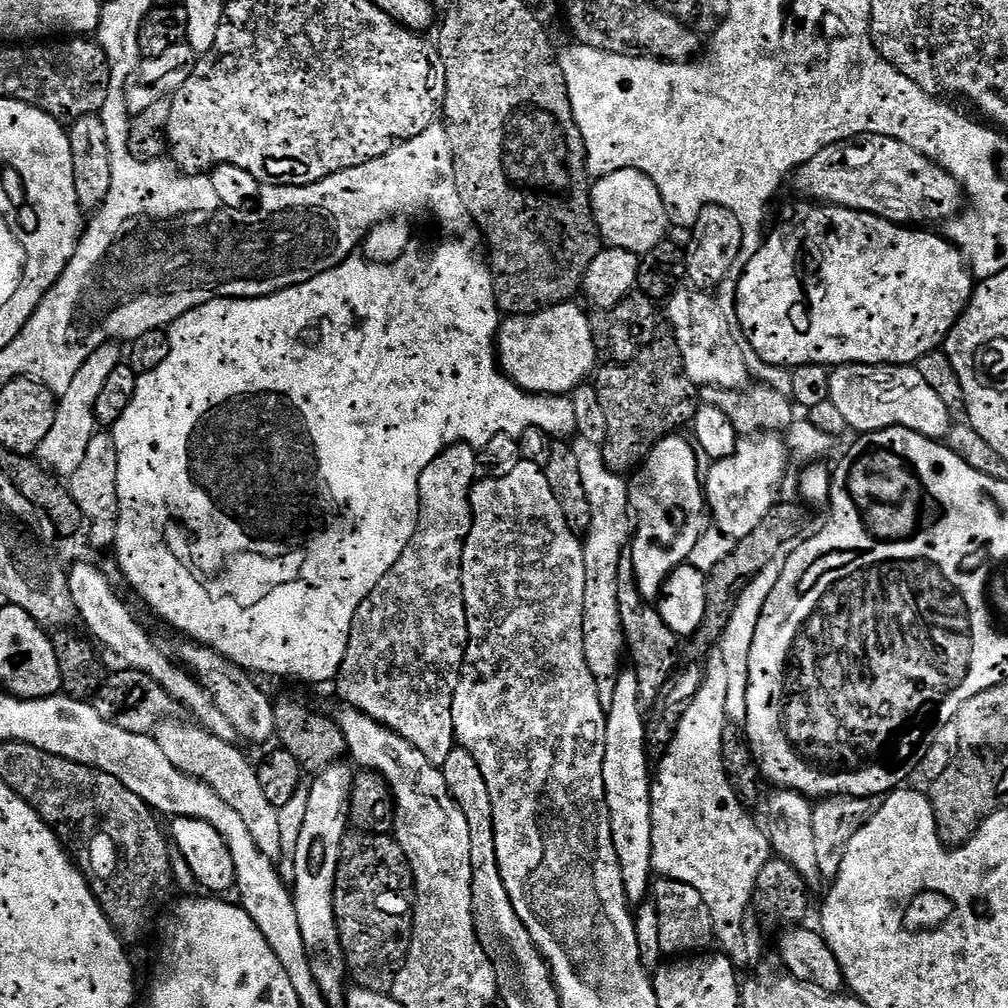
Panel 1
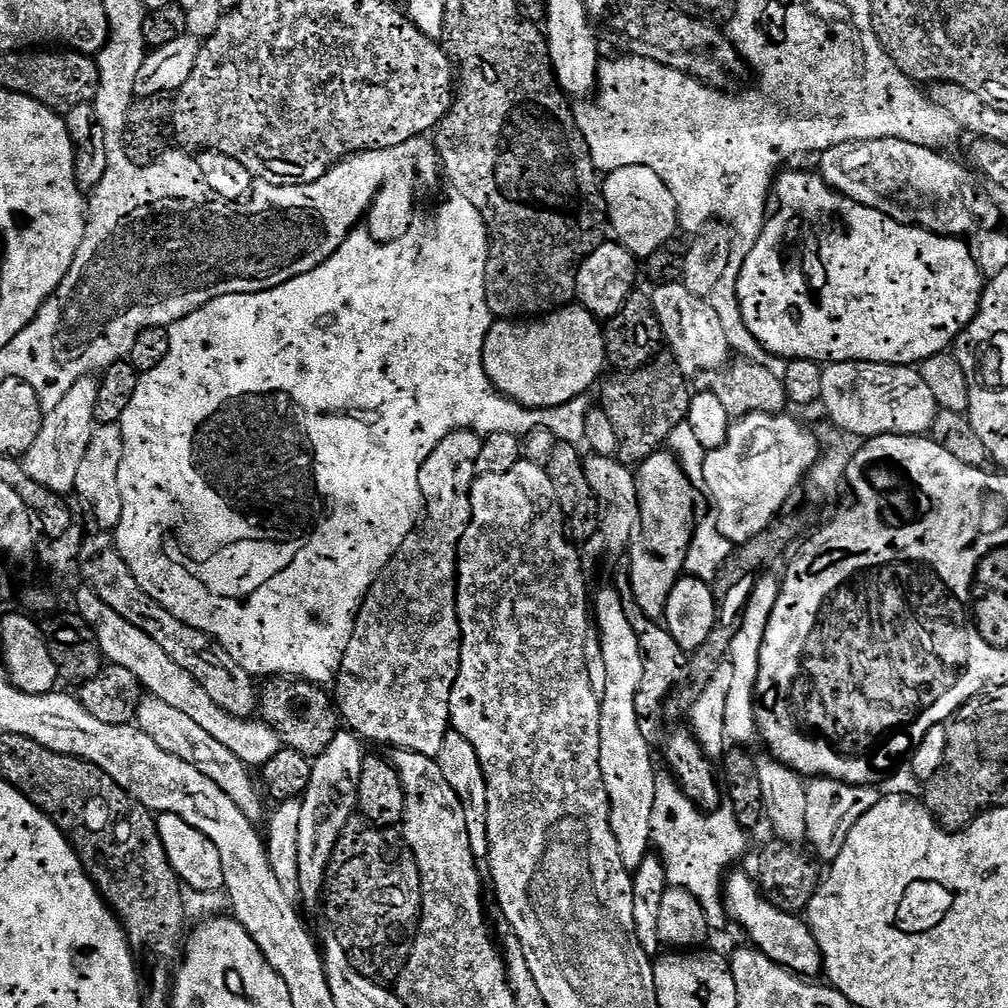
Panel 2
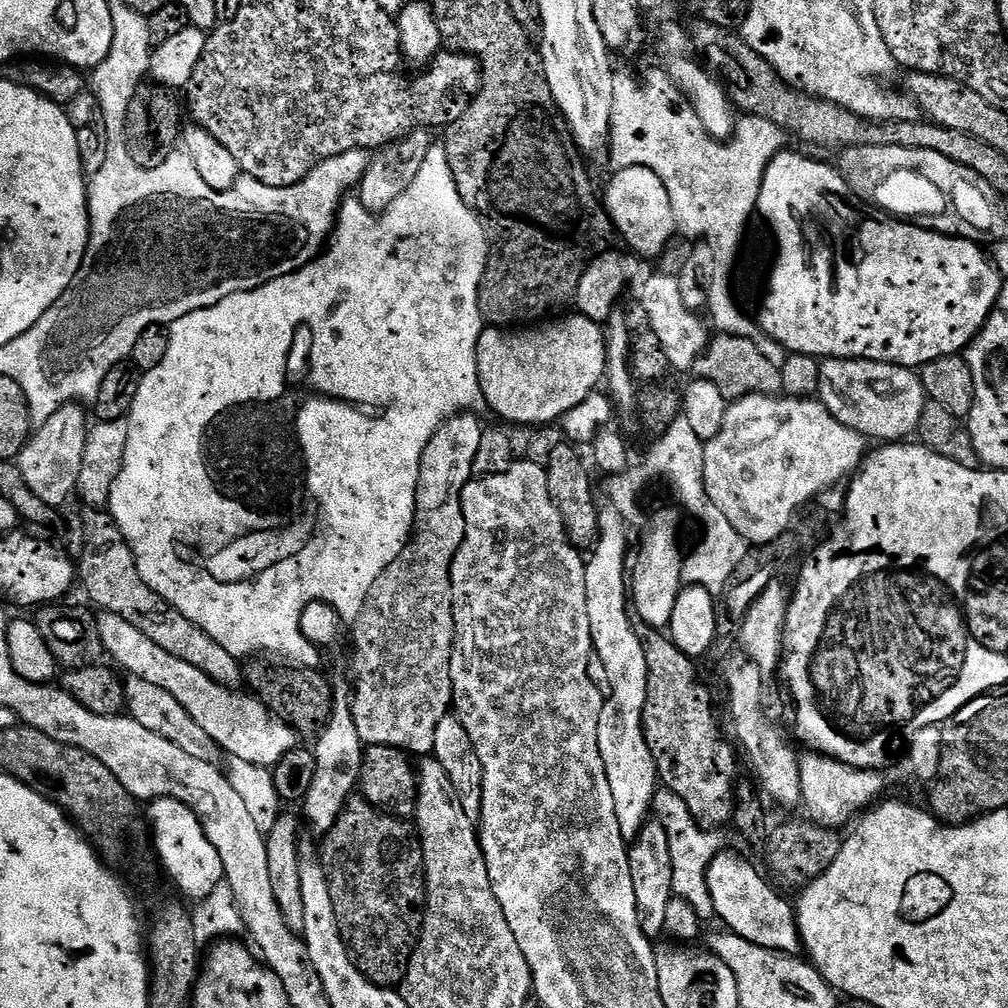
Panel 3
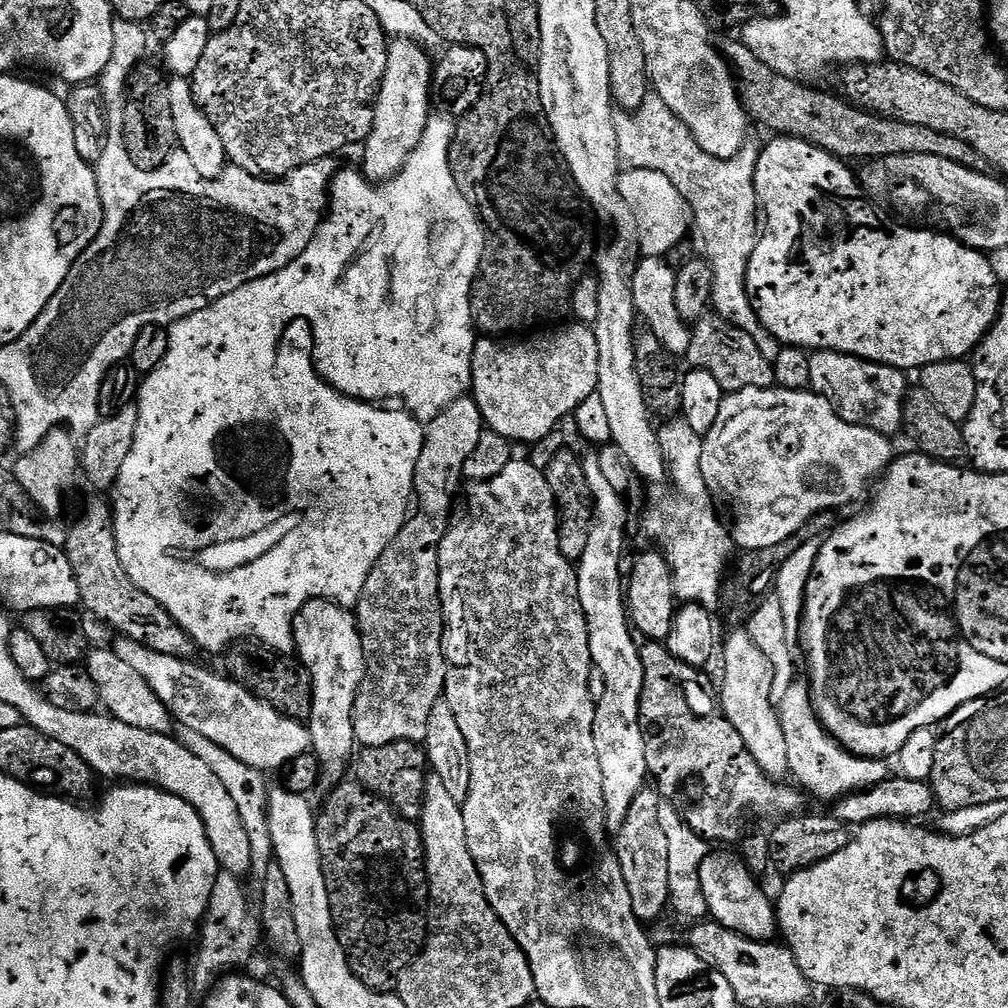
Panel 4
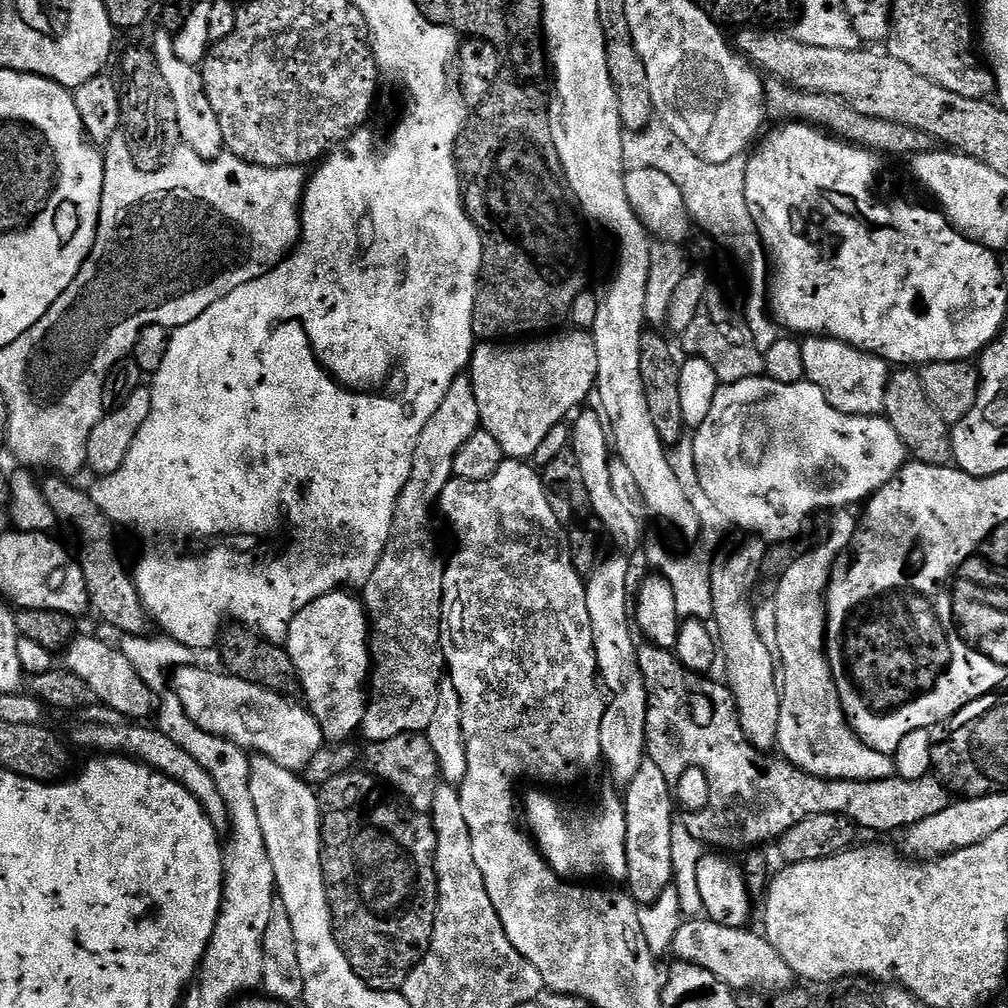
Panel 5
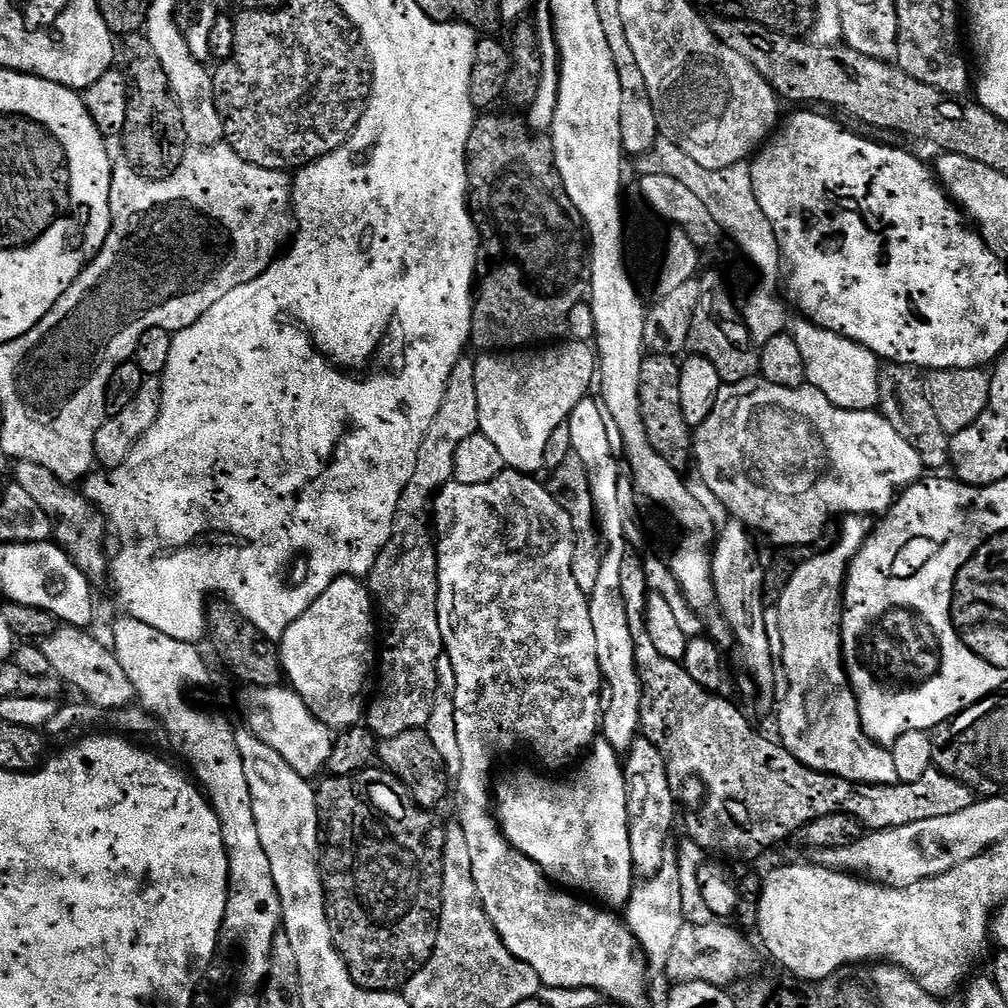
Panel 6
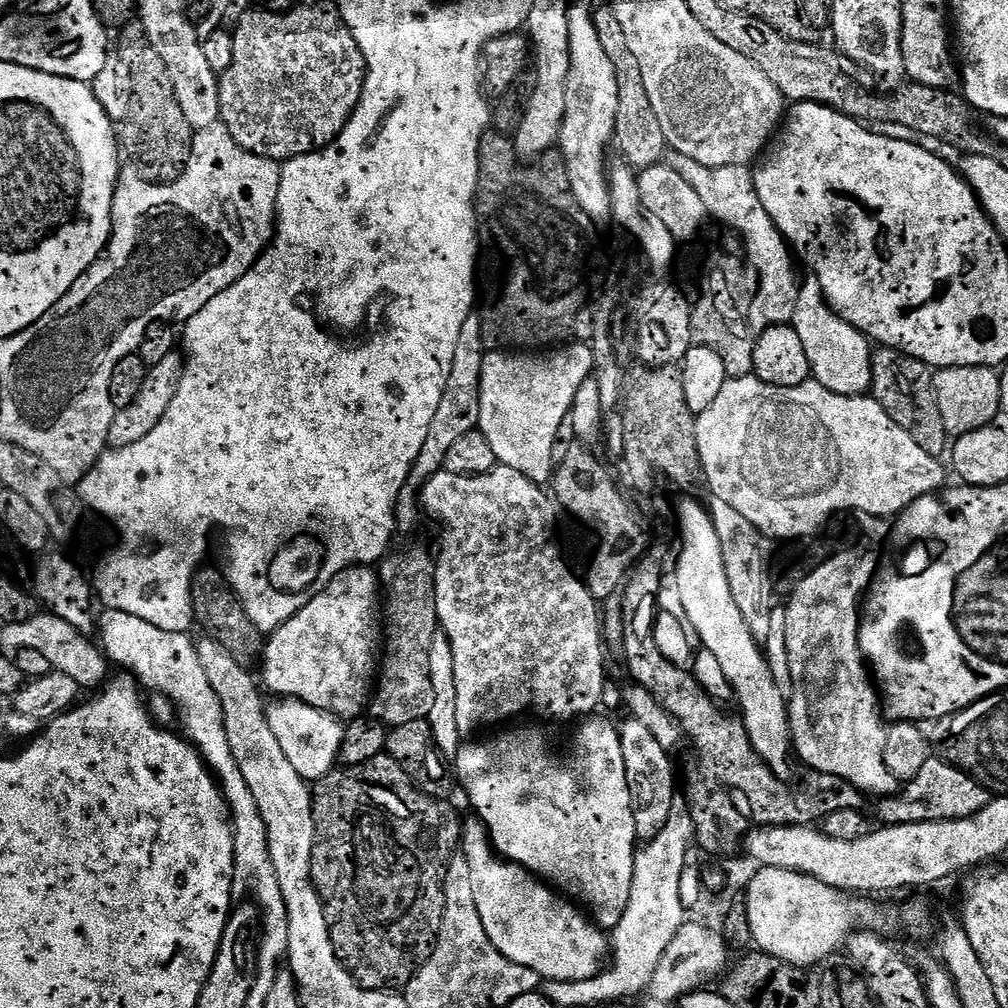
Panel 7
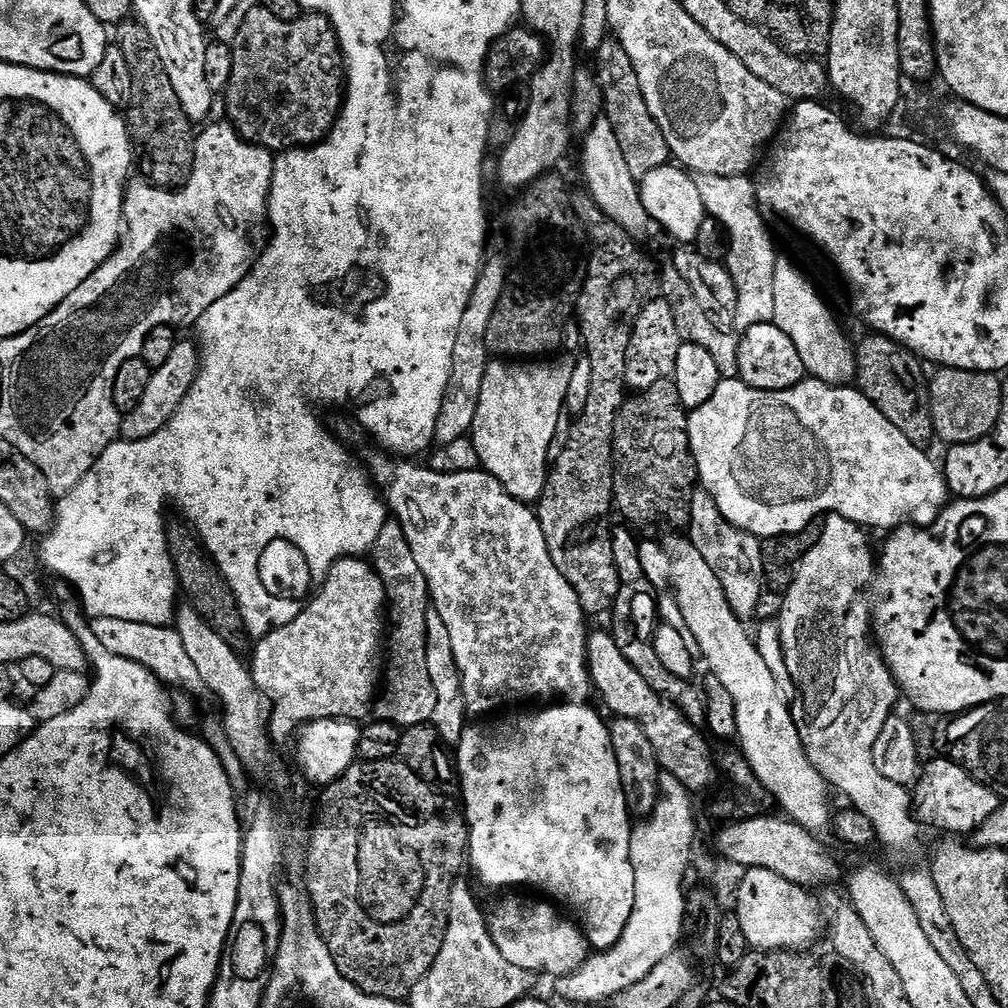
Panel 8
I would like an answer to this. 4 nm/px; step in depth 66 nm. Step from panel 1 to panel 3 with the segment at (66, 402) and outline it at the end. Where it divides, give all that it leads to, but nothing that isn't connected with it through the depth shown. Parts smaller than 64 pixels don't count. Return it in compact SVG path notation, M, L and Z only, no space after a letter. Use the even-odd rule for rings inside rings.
M73 402L55 411L46 423L35 429L16 459L23 481L42 502L55 508L75 491L82 470L82 455L89 425L81 408L79 403Z

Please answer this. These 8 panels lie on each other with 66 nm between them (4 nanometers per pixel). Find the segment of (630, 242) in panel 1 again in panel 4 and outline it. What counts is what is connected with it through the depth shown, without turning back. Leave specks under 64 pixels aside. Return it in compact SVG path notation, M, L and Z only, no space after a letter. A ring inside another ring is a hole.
M630 168L621 173L619 193L630 211L637 247L649 259L667 257L670 249L679 247L689 231L687 204L672 182L660 171Z

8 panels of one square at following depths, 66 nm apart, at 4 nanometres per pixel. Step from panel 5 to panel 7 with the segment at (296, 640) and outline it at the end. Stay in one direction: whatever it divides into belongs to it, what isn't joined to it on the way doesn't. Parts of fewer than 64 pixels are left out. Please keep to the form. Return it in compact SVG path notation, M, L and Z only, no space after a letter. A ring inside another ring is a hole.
M357 566L338 573L294 618L267 637L262 653L263 687L277 692L277 697L300 700L337 718L359 717L360 711L369 707L378 676L380 591L380 581L371 567Z

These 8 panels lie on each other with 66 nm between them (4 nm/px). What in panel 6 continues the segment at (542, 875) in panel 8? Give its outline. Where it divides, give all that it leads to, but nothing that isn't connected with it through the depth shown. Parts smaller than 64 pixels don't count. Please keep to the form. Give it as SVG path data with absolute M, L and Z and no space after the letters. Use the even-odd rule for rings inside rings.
M600 738L588 749L580 766L569 780L547 780L536 772L510 773L497 788L495 785L494 815L504 837L518 851L526 853L553 884L583 894L609 909L620 910L632 897L634 887L628 829L628 783L622 758L610 742Z

